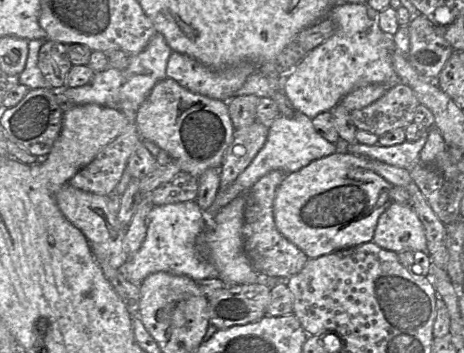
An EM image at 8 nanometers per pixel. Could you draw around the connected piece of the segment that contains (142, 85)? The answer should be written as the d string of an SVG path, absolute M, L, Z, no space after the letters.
M156 33L151 37L142 52L129 57L129 63L125 69L119 70L108 66L105 70L95 73L92 80L84 86L76 88L64 87L64 95L66 95L74 105L94 103L120 112L124 110L137 112L152 88L159 81L167 77L166 67L172 52L164 36Z

